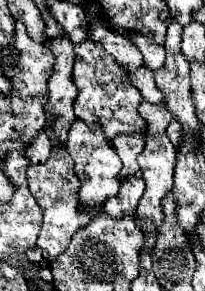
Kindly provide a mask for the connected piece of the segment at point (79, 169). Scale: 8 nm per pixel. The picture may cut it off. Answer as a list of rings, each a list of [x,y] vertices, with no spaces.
[[[76,118],[68,130],[68,140],[66,140],[66,150],[70,152],[70,156],[74,158],[74,170],[76,176],[82,182],[80,188],[80,202],[88,212],[102,212],[102,204],[116,196],[120,190],[120,170],[122,170],[122,162],[112,146],[112,142],[104,136],[102,128],[96,124],[86,124],[80,118]]]

